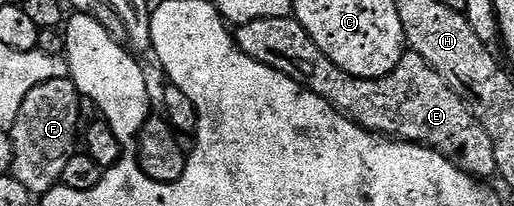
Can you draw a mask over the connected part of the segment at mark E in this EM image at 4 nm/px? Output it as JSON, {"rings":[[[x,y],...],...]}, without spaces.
{"rings":[[[297,18],[288,19],[261,19],[260,21],[248,21],[248,25],[237,28],[236,42],[238,47],[249,59],[260,61],[299,83],[301,87],[307,87],[312,93],[324,97],[341,111],[347,119],[358,123],[365,131],[373,131],[375,135],[381,135],[387,139],[404,143],[419,143],[421,147],[431,147],[436,153],[440,153],[456,169],[468,173],[479,181],[490,181],[498,175],[496,169],[496,149],[492,149],[492,137],[484,133],[484,125],[472,117],[472,113],[464,105],[462,98],[446,84],[444,77],[420,57],[420,53],[407,50],[396,69],[388,71],[379,79],[361,79],[351,72],[340,69],[337,63],[331,61],[328,55],[322,52],[321,47],[314,44],[314,39],[308,37],[305,26],[299,23]]]}

